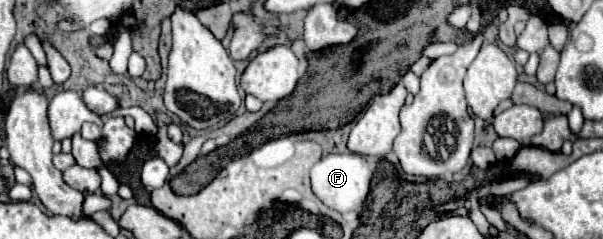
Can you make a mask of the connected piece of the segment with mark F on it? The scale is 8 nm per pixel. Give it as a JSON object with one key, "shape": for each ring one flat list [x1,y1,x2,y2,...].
{"shape":[[351,152,329,154,311,168,311,190,327,208,343,214,351,210,359,210,363,206,369,194,371,176,373,176,373,170,363,156,351,154]]}

